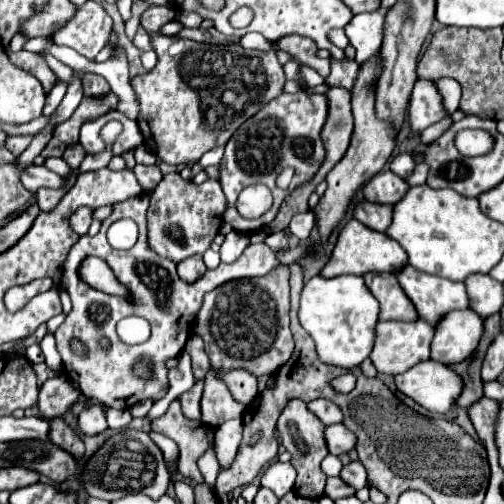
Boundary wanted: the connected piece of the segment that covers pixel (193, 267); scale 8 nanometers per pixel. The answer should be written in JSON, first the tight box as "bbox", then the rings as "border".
{"bbox":[177,254,207,282],"border":[[[195,254],[195,256],[189,256],[189,258],[185,258],[183,262],[179,262],[177,270],[179,270],[179,276],[181,276],[181,278],[185,278],[187,282],[193,282],[193,280],[197,280],[201,274],[205,274],[207,266],[205,266],[205,262],[203,262],[203,256],[201,256],[201,254]]]}

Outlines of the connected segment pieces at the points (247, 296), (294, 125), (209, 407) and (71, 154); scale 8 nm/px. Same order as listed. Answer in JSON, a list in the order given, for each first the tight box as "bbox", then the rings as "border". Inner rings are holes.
[{"bbox":[195,266,293,376],"border":[[[277,266],[261,278],[231,280],[203,298],[195,332],[205,342],[213,368],[247,368],[255,376],[277,372],[293,354],[289,330],[289,266]]]},{"bbox":[219,92,327,234],"border":[[[307,92],[281,94],[281,96],[273,98],[271,102],[267,102],[255,116],[251,116],[231,136],[231,140],[225,146],[221,166],[219,166],[219,172],[221,172],[219,182],[221,182],[221,188],[227,198],[227,208],[223,214],[225,222],[229,222],[237,232],[245,232],[245,234],[261,230],[263,226],[267,226],[273,220],[273,216],[277,214],[277,208],[285,200],[287,192],[305,184],[305,180],[311,180],[313,174],[317,174],[317,168],[321,166],[321,160],[325,156],[325,148],[321,144],[321,128],[325,124],[325,116],[327,116],[325,96],[307,94]],[[287,166],[295,168],[295,176],[287,190],[279,190],[275,186],[275,178]],[[259,182],[267,184],[271,188],[273,206],[259,218],[253,218],[253,220],[243,218],[241,214],[237,214],[237,208],[235,208],[237,196],[243,188],[247,188],[251,184],[259,184]]]},{"bbox":[201,372,245,428],"border":[[[211,372],[203,384],[203,400],[201,400],[203,422],[211,428],[217,428],[231,418],[241,418],[243,410],[245,406],[235,402],[225,384],[221,384],[221,380],[217,380]]]},{"bbox":[63,144,87,168],"border":[[[75,144],[75,146],[69,146],[63,154],[63,160],[71,166],[71,168],[79,168],[79,164],[83,162],[83,158],[87,156],[87,152],[83,150],[81,144]]]}]

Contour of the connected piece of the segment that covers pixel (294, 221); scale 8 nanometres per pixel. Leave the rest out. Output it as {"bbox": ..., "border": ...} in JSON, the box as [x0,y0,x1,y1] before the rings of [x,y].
{"bbox":[289,210,315,240],"border":[[[309,210],[309,212],[301,212],[301,214],[295,214],[289,222],[289,230],[293,236],[297,236],[299,240],[305,240],[309,238],[309,232],[315,224],[315,214]]]}

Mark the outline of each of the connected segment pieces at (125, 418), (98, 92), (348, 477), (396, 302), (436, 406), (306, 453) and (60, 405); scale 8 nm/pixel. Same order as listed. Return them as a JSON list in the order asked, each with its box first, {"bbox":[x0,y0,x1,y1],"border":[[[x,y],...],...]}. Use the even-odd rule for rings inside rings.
[{"bbox":[105,408,131,430],"border":[[[109,408],[107,414],[105,414],[105,418],[107,418],[109,428],[113,428],[113,430],[121,430],[121,428],[125,428],[125,426],[131,422],[129,410],[115,410],[115,408]]]},{"bbox":[81,74,111,98],"border":[[[85,74],[81,78],[81,84],[83,84],[83,96],[89,96],[89,98],[103,98],[111,90],[107,80],[97,74]]]},{"bbox":[341,460,367,488],"border":[[[351,460],[347,466],[343,466],[341,478],[355,488],[363,488],[367,484],[367,472],[365,472],[361,460]]]},{"bbox":[363,272,417,322],"border":[[[369,272],[363,274],[363,280],[381,306],[379,320],[401,320],[401,322],[417,320],[417,310],[411,306],[411,300],[405,296],[405,292],[401,292],[395,274]]]},{"bbox":[395,360,463,414],"border":[[[435,360],[419,362],[407,372],[395,376],[395,386],[419,406],[439,414],[445,414],[455,406],[455,398],[463,390],[461,378]]]},{"bbox":[277,400,329,498],"border":[[[289,400],[287,406],[283,408],[279,422],[277,422],[277,430],[281,436],[283,446],[291,452],[291,464],[297,470],[297,482],[295,482],[295,492],[305,496],[305,498],[321,498],[325,494],[325,480],[327,476],[321,470],[321,460],[329,454],[325,448],[325,440],[323,440],[323,424],[307,410],[307,404],[303,400]]]},{"bbox":[37,374,79,420],"border":[[[65,374],[49,378],[43,384],[43,394],[37,400],[41,418],[49,420],[59,414],[65,414],[77,396],[79,396],[79,384],[70,380]]]}]

